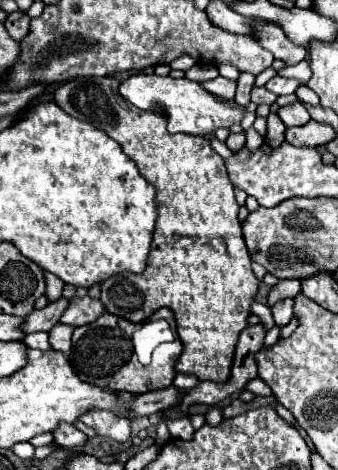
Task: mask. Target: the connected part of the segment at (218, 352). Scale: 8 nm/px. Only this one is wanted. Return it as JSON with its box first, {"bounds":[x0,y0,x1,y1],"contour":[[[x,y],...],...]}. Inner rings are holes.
{"bounds":[55,76,257,382],"contour":[[[79,76],[55,90],[55,102],[71,116],[91,122],[121,144],[125,154],[137,164],[141,176],[157,190],[157,222],[151,242],[147,268],[141,274],[119,272],[101,282],[101,302],[107,312],[131,322],[147,320],[157,308],[171,308],[177,320],[177,334],[183,342],[183,354],[175,366],[177,372],[195,374],[199,380],[225,382],[231,372],[233,352],[239,332],[247,326],[249,304],[257,294],[257,278],[251,270],[251,258],[237,218],[239,204],[233,194],[223,158],[211,148],[207,138],[191,134],[169,134],[167,118],[161,110],[141,110],[121,98],[119,80],[113,76]]]}

